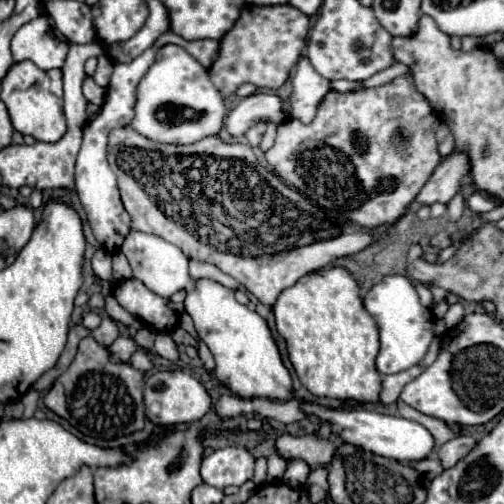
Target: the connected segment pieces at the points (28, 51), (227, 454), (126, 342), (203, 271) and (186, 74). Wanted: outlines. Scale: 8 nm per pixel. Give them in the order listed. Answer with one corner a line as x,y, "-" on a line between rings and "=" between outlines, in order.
47,14
27,22
17,30
11,42
15,62
31,60
41,70
61,68
69,50
69,40
53,30
53,20
=
227,446
211,452
201,464
205,484
223,490
225,486
243,486
253,476
255,460
245,448
=
129,334
129,336
121,336
121,338
117,338
111,346
109,346
109,350
113,350
113,360
115,362
129,362
129,358
137,352
137,350
141,350
141,346
135,342
135,338
=
191,258
191,274
193,274
195,278
211,278
211,280
215,280
215,282
221,282
223,286
233,288
233,290
237,288
237,282
235,282
231,276
223,274
217,266
207,264
207,262
199,262
199,260
193,260
193,258
=
163,46
155,64
137,86
133,130
155,142
193,144
205,136
215,136
223,128
225,106
219,90
211,84
207,70
181,46

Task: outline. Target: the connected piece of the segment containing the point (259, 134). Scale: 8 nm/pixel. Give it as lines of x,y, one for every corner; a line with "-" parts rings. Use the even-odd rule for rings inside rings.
259,122
259,124
255,124
255,126
251,126
249,130
247,130
247,134
245,134
245,138
249,140
249,144
251,146
259,146
259,142
261,142
261,138
263,138
263,132
265,132
265,122

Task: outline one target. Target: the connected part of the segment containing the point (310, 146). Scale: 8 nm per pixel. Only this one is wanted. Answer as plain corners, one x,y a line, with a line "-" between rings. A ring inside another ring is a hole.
411,72
377,88
363,88
345,94
331,90
319,104
311,124
303,124
295,118
287,118
279,124
277,140
273,148
267,150
267,162
273,166
277,176
281,176
289,186
295,186
303,194
307,192
307,196
319,206
337,208
349,220
371,230
385,222
395,224
407,212
413,198
419,194
423,184
441,162
433,122
435,112
427,98
417,92

